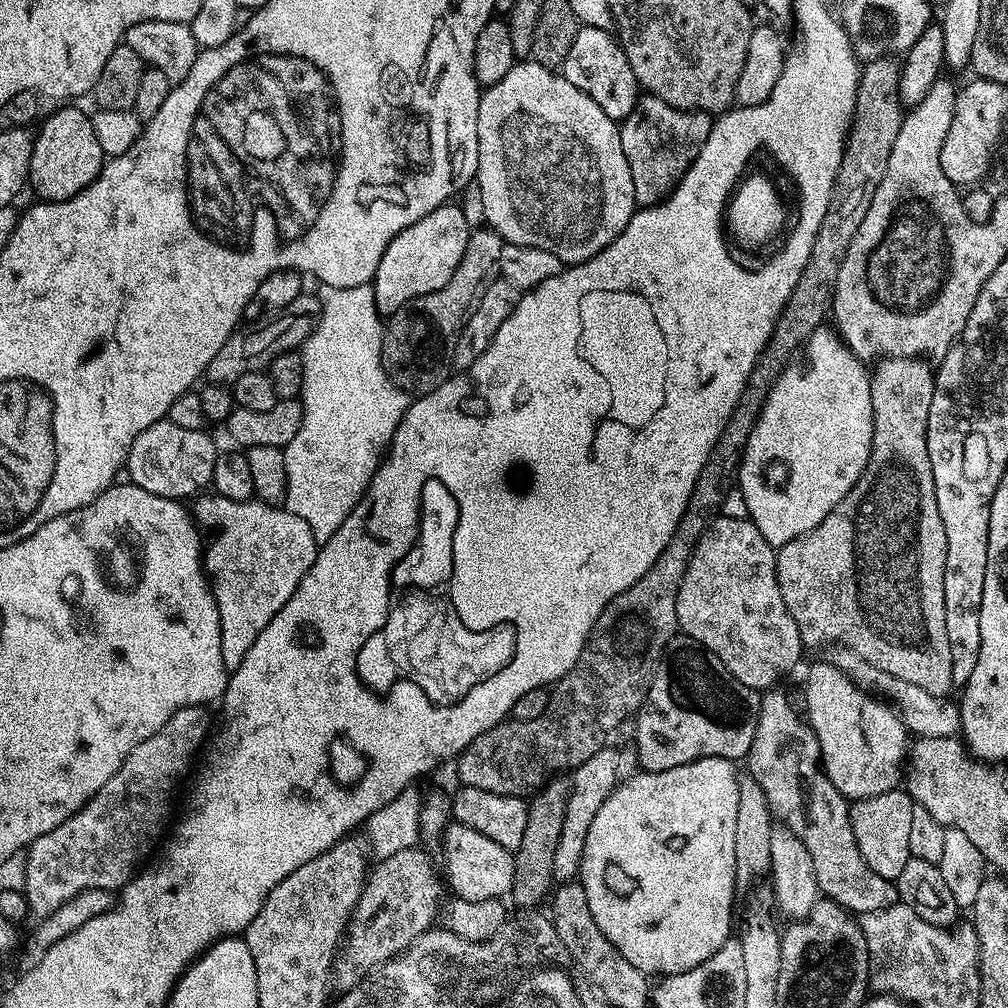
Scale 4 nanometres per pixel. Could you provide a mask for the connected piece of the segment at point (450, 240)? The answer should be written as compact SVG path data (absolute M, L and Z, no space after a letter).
M449 202L430 210L424 218L418 218L414 226L406 226L390 242L390 246L384 248L382 258L378 262L378 270L372 278L371 287L374 290L376 309L382 314L396 312L403 304L418 298L422 294L431 294L434 290L442 290L450 278L454 278L454 270L458 262L462 262L462 254L466 254L466 242L470 238L473 229L468 227L466 214L462 214L459 203Z

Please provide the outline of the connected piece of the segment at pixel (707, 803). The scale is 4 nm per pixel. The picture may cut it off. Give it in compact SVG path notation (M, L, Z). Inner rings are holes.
M711 756L710 758L702 758L689 764L683 764L682 766L674 766L674 770L662 770L661 772L637 771L637 776L632 776L629 780L627 777L623 782L616 785L616 789L612 791L610 798L606 798L606 803L602 805L602 810L598 810L598 814L594 817L594 823L590 825L590 834L586 834L586 850L582 850L578 883L586 890L586 902L590 902L590 914L594 914L594 922L598 922L598 930L602 930L602 934L606 934L606 938L610 938L610 942L614 942L614 946L618 946L618 954L622 954L622 958L627 958L632 965L638 966L638 970L642 970L646 974L657 972L657 977L660 978L682 974L684 971L688 971L710 958L733 935L732 903L736 900L736 892L738 893L736 863L734 862L734 825L738 815L738 786L740 785L736 768L737 765L731 760L723 760L717 756Z

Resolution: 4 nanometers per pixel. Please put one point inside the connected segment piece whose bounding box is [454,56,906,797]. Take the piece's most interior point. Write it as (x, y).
(611, 680)

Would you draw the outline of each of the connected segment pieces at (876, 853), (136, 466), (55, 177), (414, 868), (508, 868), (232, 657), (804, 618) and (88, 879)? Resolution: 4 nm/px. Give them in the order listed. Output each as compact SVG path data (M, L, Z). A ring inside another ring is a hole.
M895 788L886 794L874 794L874 798L862 798L849 807L850 826L854 830L854 842L866 858L866 866L881 878L895 882L902 874L910 854L910 822L918 807L906 790Z
M166 418L154 422L154 426L146 426L146 430L134 438L128 451L127 479L142 490L150 490L150 494L171 500L183 501L184 496L203 493L212 483L218 455L218 447L206 433L199 428L174 426L174 422Z
M60 108L57 112L52 112L48 117L43 117L42 123L39 125L40 133L35 133L32 141L32 157L30 158L30 166L28 167L28 180L30 188L37 192L41 201L50 200L69 200L74 198L74 194L78 194L82 190L86 190L86 186L90 186L98 178L98 174L104 169L106 157L102 146L98 146L98 138L94 134L94 126L92 125L91 115L80 108Z
M417 846L401 850L379 861L369 871L356 909L348 919L348 931L336 957L335 987L340 987L340 990L354 987L377 966L405 952L423 932L437 923L436 911L440 908L442 876L436 873L431 858L422 849Z
M452 822L443 832L442 844L444 844L444 856L448 859L448 876L446 872L446 884L456 891L455 895L462 900L470 902L482 902L483 900L499 900L507 897L512 890L514 882L514 855L509 849L498 846L486 834L478 834L478 830L470 830L470 826Z
M215 494L201 495L196 502L190 508L193 517L201 525L216 524L220 531L209 544L207 541L202 567L218 606L222 662L231 670L242 662L246 650L254 646L254 638L270 626L270 618L290 602L294 590L298 590L298 582L314 566L318 542L310 526L284 506L265 504L259 498L231 500Z
M889 356L881 359L871 369L872 385L870 398L874 410L874 438L872 439L872 453L866 462L866 470L854 482L854 486L814 526L814 530L806 530L806 534L798 534L790 542L776 549L776 573L778 586L782 590L782 602L786 602L786 610L790 610L790 618L800 631L801 641L808 644L828 644L827 646L843 646L854 654L861 656L870 666L890 674L894 678L902 678L902 682L914 682L914 686L922 686L926 694L947 697L948 691L954 688L950 674L950 638L946 638L946 594L944 593L944 575L946 574L946 530L942 526L942 514L938 514L938 498L934 490L934 470L930 466L930 450L928 449L928 415L930 402L934 394L936 378L934 368L927 359L915 356Z
M186 706L175 712L158 734L150 734L146 742L138 742L130 750L118 774L102 790L95 792L62 826L29 845L24 856L22 890L29 911L37 919L49 916L84 889L112 892L123 888L136 875L143 856L159 842L160 835L162 840L169 827L172 791L192 755L201 751L209 735L208 711L204 706Z

